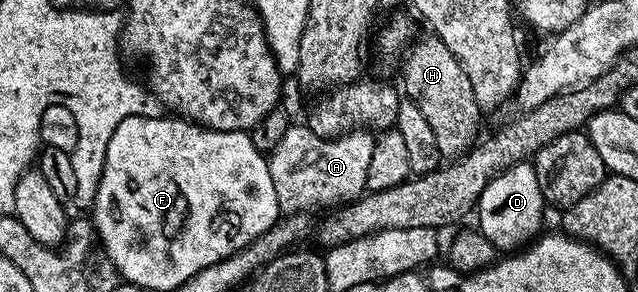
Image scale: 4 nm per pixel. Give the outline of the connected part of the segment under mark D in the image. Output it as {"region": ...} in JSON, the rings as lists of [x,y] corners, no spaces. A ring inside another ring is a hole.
{"region":[[[526,162],[506,169],[494,177],[486,189],[482,189],[482,197],[476,202],[474,219],[480,222],[477,223],[478,230],[496,246],[497,252],[512,253],[537,238],[544,211],[546,212],[546,204],[538,185],[536,168],[531,162]]]}

